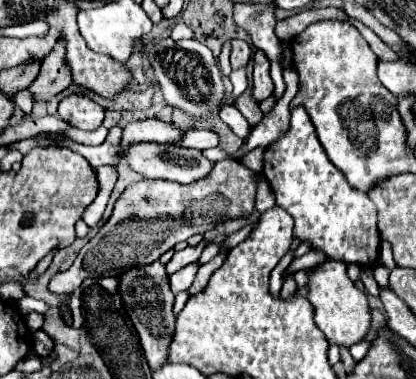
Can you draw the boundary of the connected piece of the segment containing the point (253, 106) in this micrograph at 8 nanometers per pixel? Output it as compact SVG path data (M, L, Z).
M248 81L246 91L244 91L240 97L236 97L232 105L234 105L234 107L236 107L236 109L250 121L252 127L258 125L258 123L262 121L262 111L260 111L258 103L256 103L254 97L252 97L252 83L250 83L250 81Z

